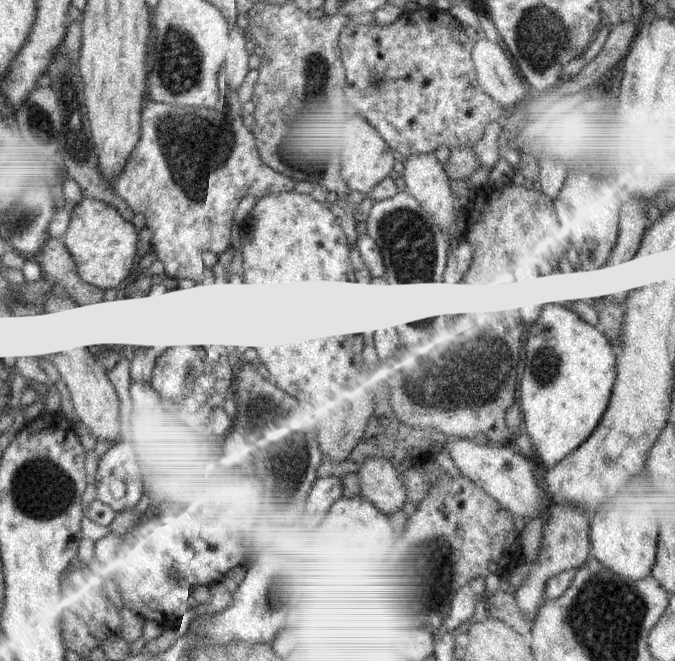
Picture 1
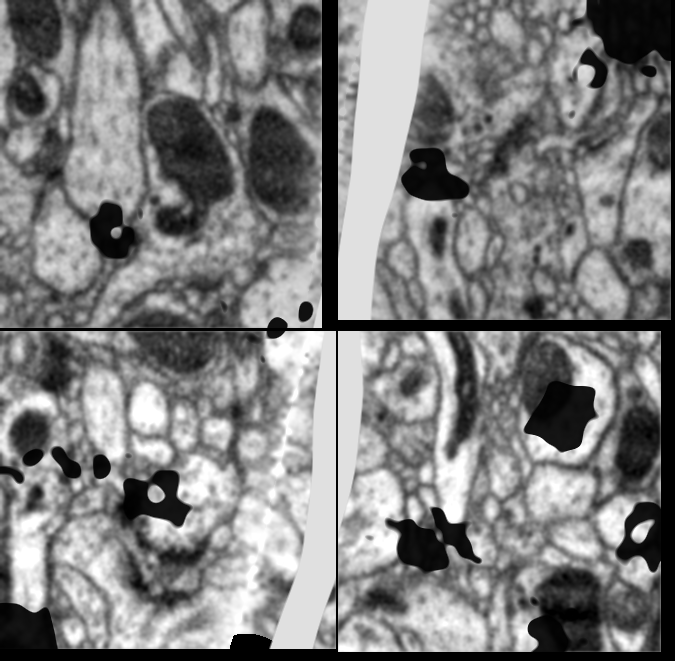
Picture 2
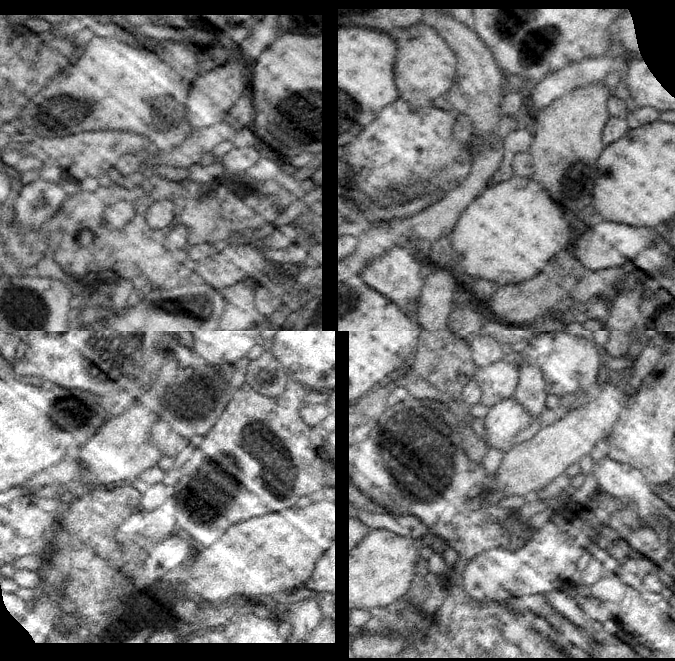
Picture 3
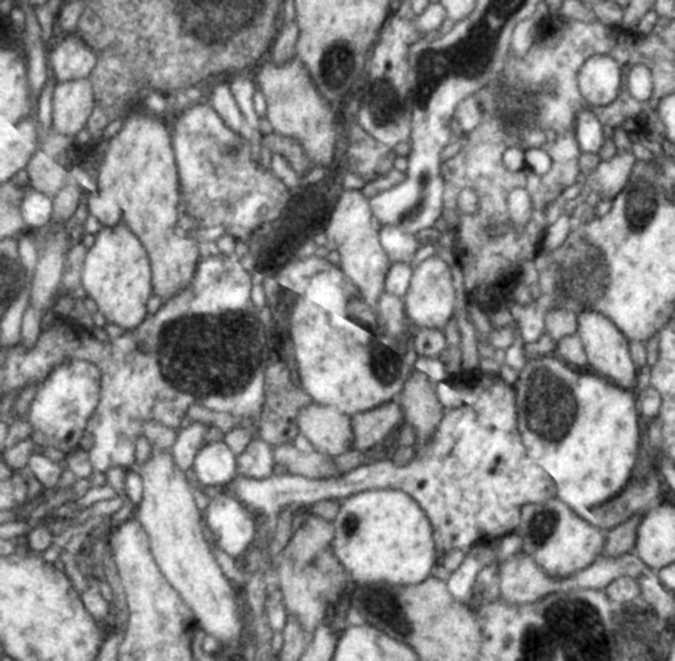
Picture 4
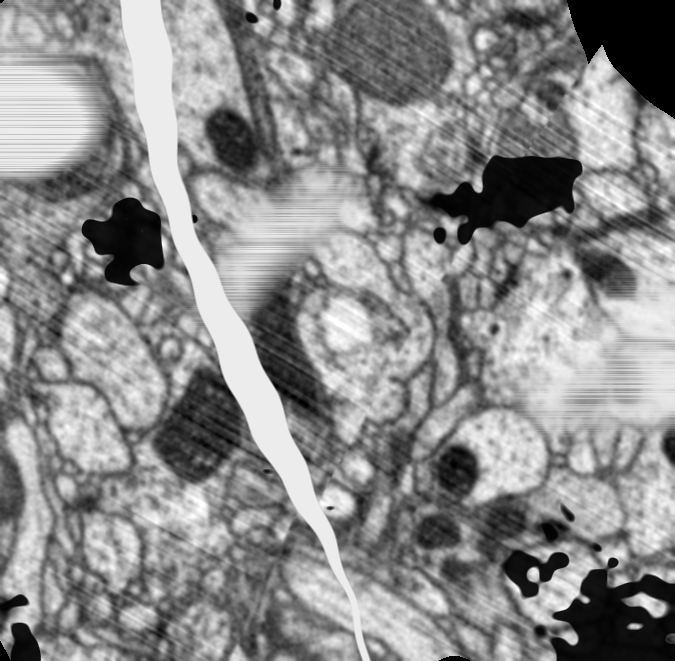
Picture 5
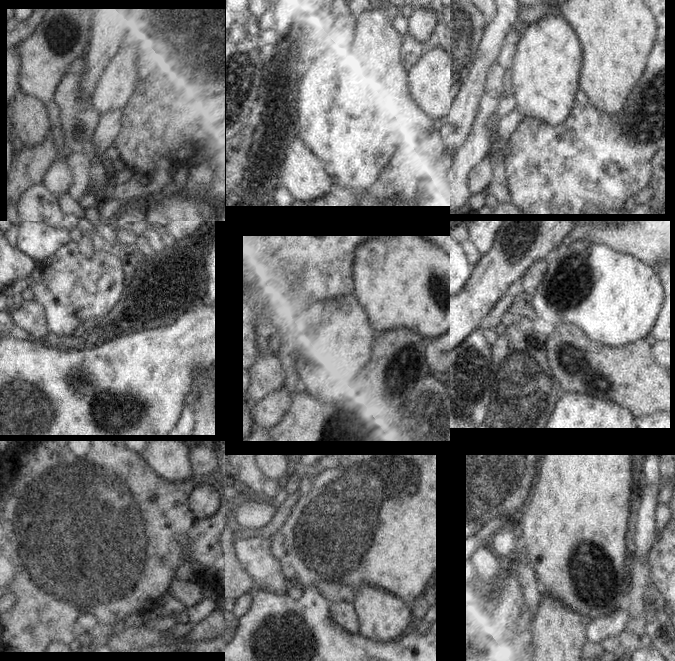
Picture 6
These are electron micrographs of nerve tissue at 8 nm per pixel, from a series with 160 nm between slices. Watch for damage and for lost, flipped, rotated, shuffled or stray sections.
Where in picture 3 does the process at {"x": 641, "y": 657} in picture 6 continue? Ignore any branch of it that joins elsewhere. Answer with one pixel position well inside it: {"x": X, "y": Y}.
{"x": 240, "y": 316}

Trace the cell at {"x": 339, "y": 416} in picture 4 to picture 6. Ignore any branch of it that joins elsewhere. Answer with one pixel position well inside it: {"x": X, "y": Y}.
{"x": 303, "y": 175}

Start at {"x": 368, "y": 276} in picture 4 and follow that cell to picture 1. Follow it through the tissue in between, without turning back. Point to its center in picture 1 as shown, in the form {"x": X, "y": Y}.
{"x": 365, "y": 156}

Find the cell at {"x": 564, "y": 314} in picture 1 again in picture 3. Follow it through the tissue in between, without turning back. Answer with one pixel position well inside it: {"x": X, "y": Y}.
{"x": 309, "y": 94}

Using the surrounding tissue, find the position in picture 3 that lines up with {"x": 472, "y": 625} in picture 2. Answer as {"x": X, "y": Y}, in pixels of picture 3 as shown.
{"x": 564, "y": 83}

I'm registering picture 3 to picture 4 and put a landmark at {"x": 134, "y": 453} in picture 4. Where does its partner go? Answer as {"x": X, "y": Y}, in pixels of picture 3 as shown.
{"x": 539, "y": 479}

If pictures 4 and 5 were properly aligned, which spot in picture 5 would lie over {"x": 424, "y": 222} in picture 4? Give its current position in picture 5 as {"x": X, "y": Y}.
{"x": 379, "y": 200}

